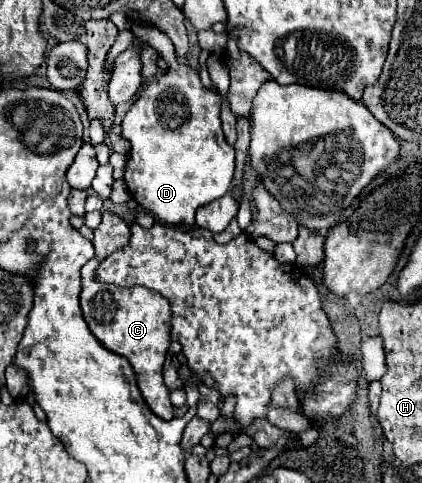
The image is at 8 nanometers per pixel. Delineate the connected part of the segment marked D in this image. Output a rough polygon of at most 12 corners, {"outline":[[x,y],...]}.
{"outline":[[176,59],[122,119],[124,181],[166,225],[230,191],[222,97]]}

